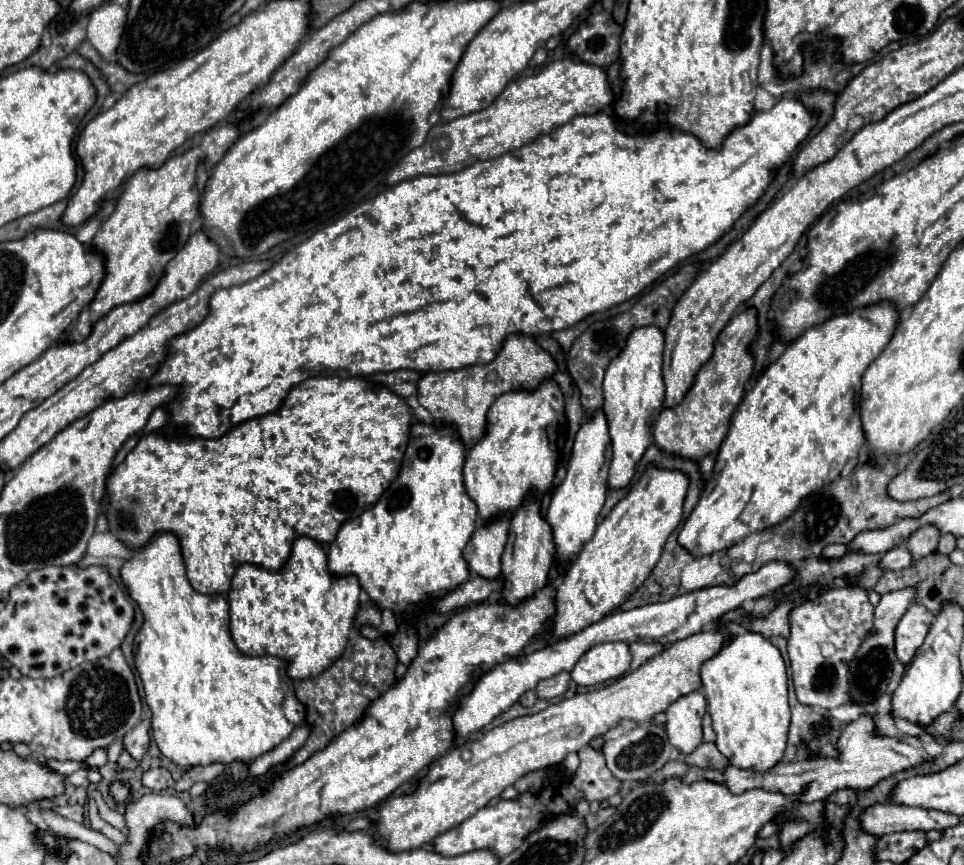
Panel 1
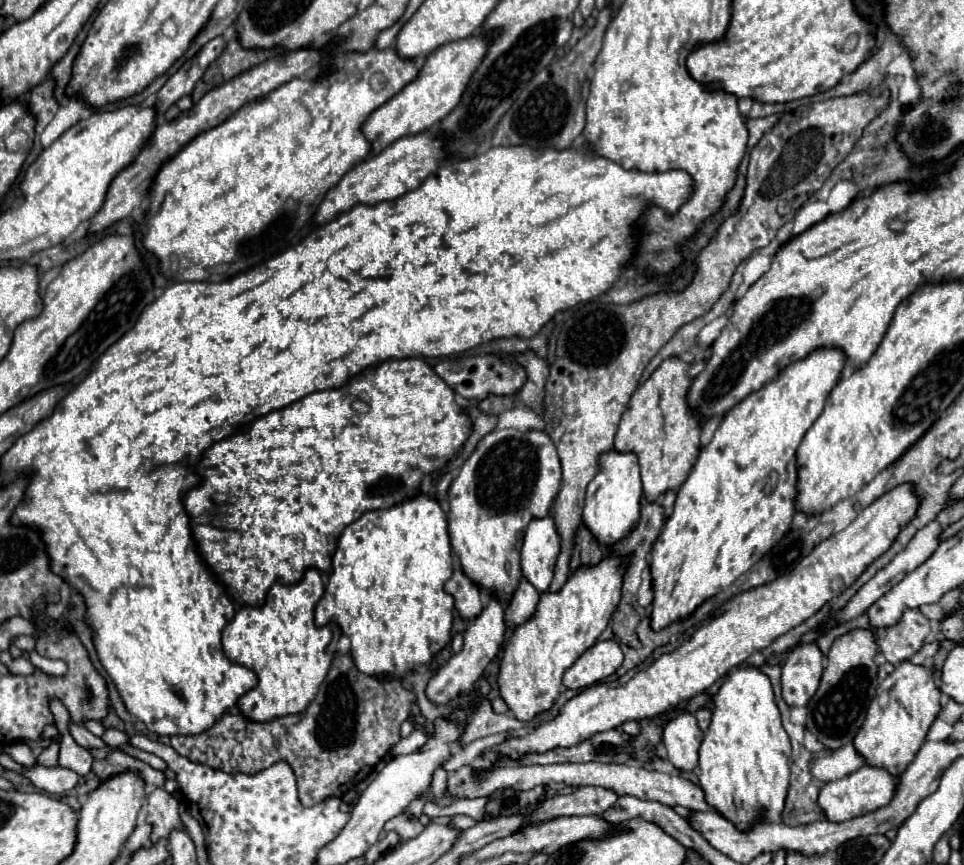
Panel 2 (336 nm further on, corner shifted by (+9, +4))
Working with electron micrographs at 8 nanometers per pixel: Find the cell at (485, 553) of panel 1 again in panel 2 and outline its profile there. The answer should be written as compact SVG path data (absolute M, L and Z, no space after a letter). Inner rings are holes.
M456 570L452 578L444 584L444 590L454 598L454 606L462 618L472 620L482 612L484 606L480 598L480 588L476 588L476 584L472 584L472 580L464 576L464 572Z

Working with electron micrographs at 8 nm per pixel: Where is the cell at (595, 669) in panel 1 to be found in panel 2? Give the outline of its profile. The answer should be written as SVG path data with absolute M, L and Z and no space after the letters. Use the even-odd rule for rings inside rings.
M616 640L596 642L588 648L564 674L564 686L572 690L588 688L610 674L614 674L622 664L622 650Z

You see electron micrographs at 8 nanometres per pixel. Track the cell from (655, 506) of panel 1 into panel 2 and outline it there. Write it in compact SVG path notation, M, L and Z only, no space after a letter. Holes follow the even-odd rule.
M604 558L598 566L594 568L578 568L564 588L556 594L544 592L540 596L538 608L532 614L532 618L524 624L520 624L514 630L514 636L510 642L504 646L504 654L500 660L500 672L498 672L498 692L500 698L508 704L516 720L528 722L534 720L540 712L546 712L552 708L556 698L562 692L562 676L564 672L596 642L596 638L606 630L608 620L612 618L618 602L620 602L620 576L624 574L624 564L626 558Z

